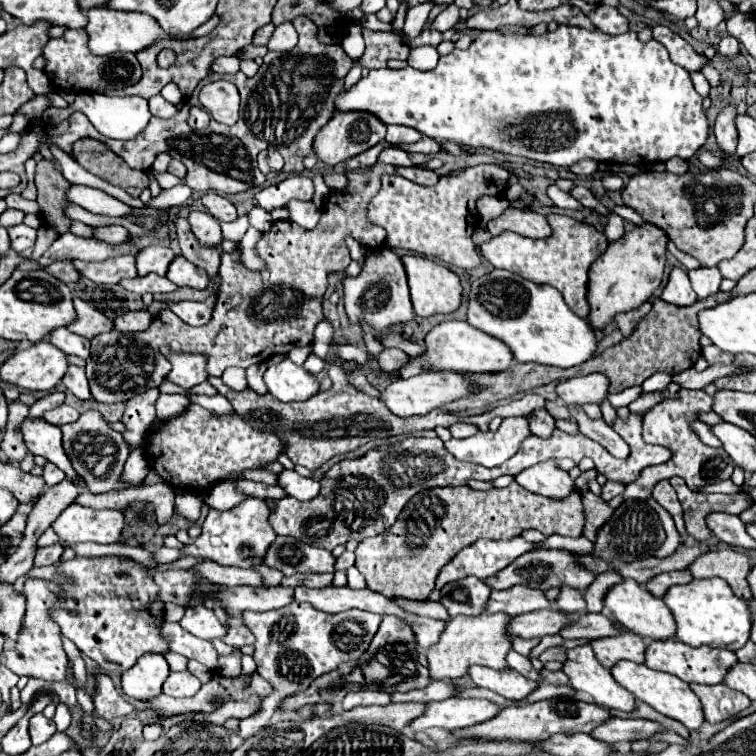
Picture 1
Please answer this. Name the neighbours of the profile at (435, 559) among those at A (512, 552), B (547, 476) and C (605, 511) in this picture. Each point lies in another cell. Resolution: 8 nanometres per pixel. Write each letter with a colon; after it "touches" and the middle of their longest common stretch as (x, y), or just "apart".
A: touches (470, 545)
B: touches (541, 494)
C: touches (584, 513)

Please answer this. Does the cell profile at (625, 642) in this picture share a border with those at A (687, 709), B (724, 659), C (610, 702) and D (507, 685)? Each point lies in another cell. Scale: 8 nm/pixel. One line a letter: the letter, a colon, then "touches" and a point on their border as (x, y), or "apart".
A: touches (628, 660)
B: touches (645, 651)
C: touches (597, 658)
D: apart

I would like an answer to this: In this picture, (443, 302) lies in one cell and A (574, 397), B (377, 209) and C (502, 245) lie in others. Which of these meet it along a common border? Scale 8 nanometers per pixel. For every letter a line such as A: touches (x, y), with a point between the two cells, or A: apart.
A: apart
B: touches (434, 259)
C: apart

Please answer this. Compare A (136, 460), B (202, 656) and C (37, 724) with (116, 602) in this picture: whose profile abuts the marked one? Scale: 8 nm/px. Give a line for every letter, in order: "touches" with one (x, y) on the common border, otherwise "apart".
A: apart
B: touches (164, 637)
C: apart

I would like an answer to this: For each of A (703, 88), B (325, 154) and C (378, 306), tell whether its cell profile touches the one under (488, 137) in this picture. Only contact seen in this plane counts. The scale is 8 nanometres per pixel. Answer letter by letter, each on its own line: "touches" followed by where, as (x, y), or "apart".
A: touches (694, 87)
B: touches (363, 112)
C: apart

